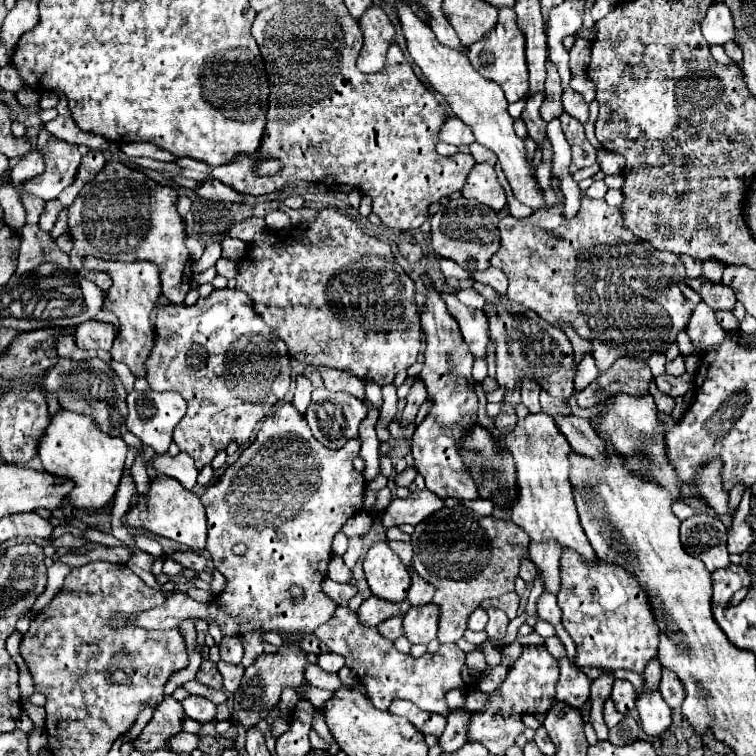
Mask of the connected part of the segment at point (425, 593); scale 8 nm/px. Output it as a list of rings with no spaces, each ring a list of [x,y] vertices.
[[[414,573],[414,577],[412,577],[412,587],[410,587],[410,591],[408,591],[408,603],[410,603],[412,607],[430,603],[434,591],[436,591],[436,589],[434,589],[430,583],[426,583],[418,573]]]

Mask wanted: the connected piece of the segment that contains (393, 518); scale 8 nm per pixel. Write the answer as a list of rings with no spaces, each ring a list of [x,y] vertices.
[[[422,489],[422,491],[412,491],[410,497],[400,499],[394,497],[392,503],[386,507],[384,515],[384,527],[398,527],[398,525],[418,525],[420,521],[424,521],[428,515],[432,515],[434,511],[438,511],[442,505],[442,499],[436,497],[432,491]]]

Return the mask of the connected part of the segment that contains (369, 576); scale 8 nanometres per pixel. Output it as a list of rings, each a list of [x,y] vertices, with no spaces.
[[[386,541],[374,543],[368,549],[364,559],[364,573],[374,597],[392,603],[406,599],[406,591],[410,587],[408,569]]]

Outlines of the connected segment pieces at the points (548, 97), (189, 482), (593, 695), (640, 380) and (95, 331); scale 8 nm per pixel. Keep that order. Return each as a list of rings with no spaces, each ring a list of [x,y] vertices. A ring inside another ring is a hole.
[[[548,63],[548,75],[545,79],[545,97],[540,109],[544,121],[558,119],[564,111],[560,111],[560,75],[552,63]]]
[[[178,453],[176,457],[156,455],[154,461],[152,461],[152,467],[160,475],[166,475],[166,477],[172,477],[172,479],[180,481],[184,489],[192,489],[196,485],[198,469],[196,469],[192,457],[188,457],[188,453]]]
[[[602,675],[592,681],[592,689],[590,689],[590,723],[596,731],[598,741],[606,741],[608,737],[608,727],[602,719],[602,713],[604,713],[604,703],[610,697],[612,683],[614,683],[612,675]]]
[[[626,357],[618,359],[606,373],[598,375],[586,389],[582,389],[576,397],[580,407],[594,407],[602,395],[624,391],[628,395],[644,395],[654,381],[650,367],[642,359]]]
[[[86,321],[84,325],[76,327],[74,339],[80,349],[112,349],[112,341],[116,337],[116,329],[110,323],[98,323],[98,321]]]

